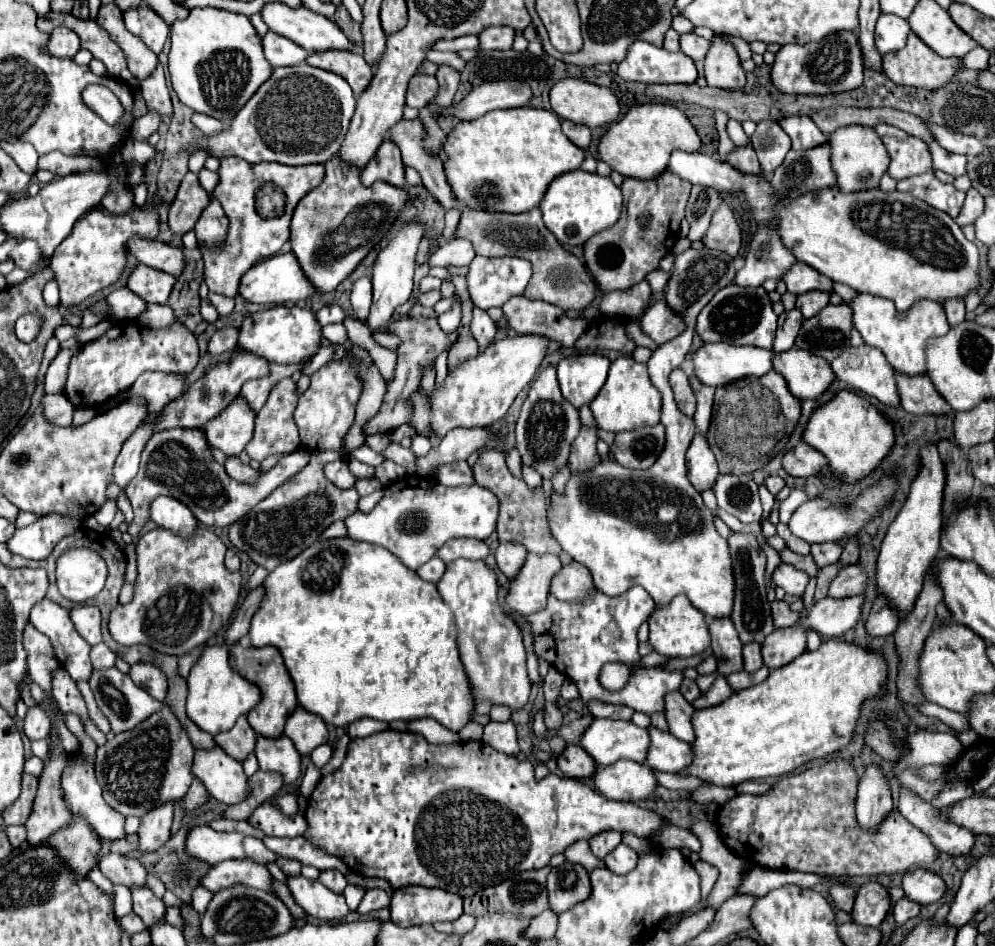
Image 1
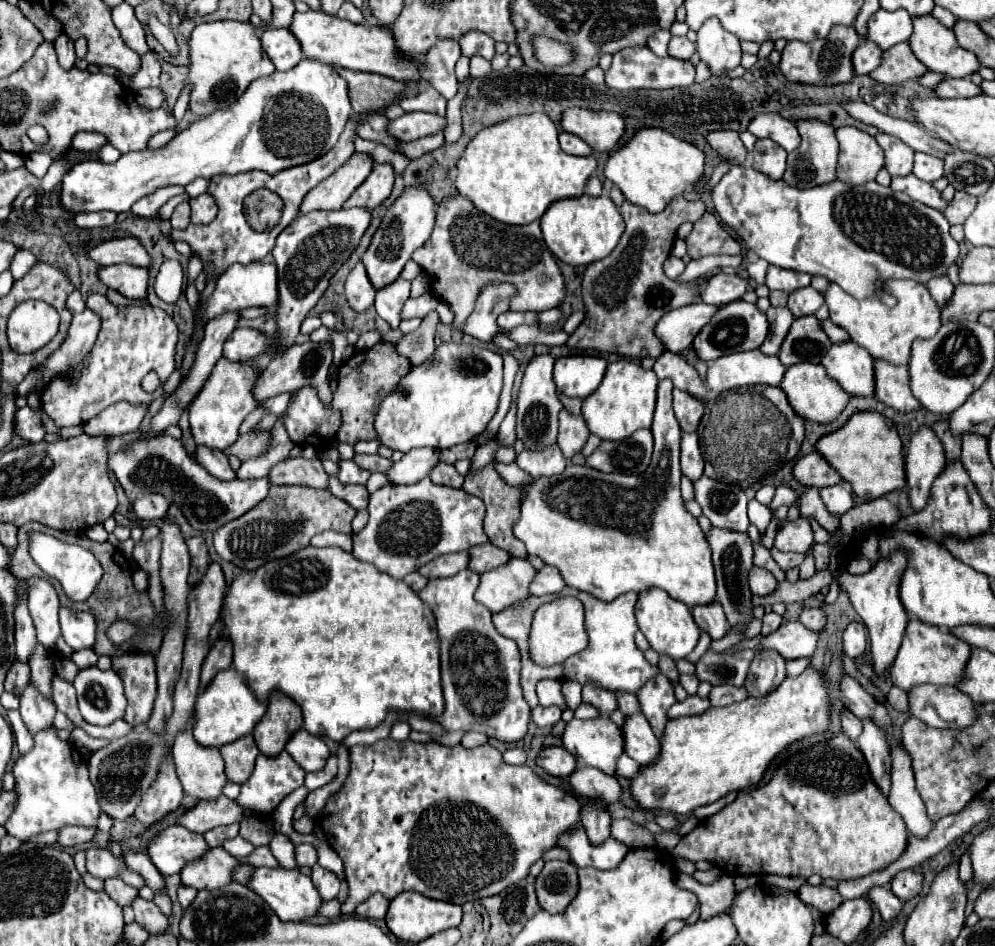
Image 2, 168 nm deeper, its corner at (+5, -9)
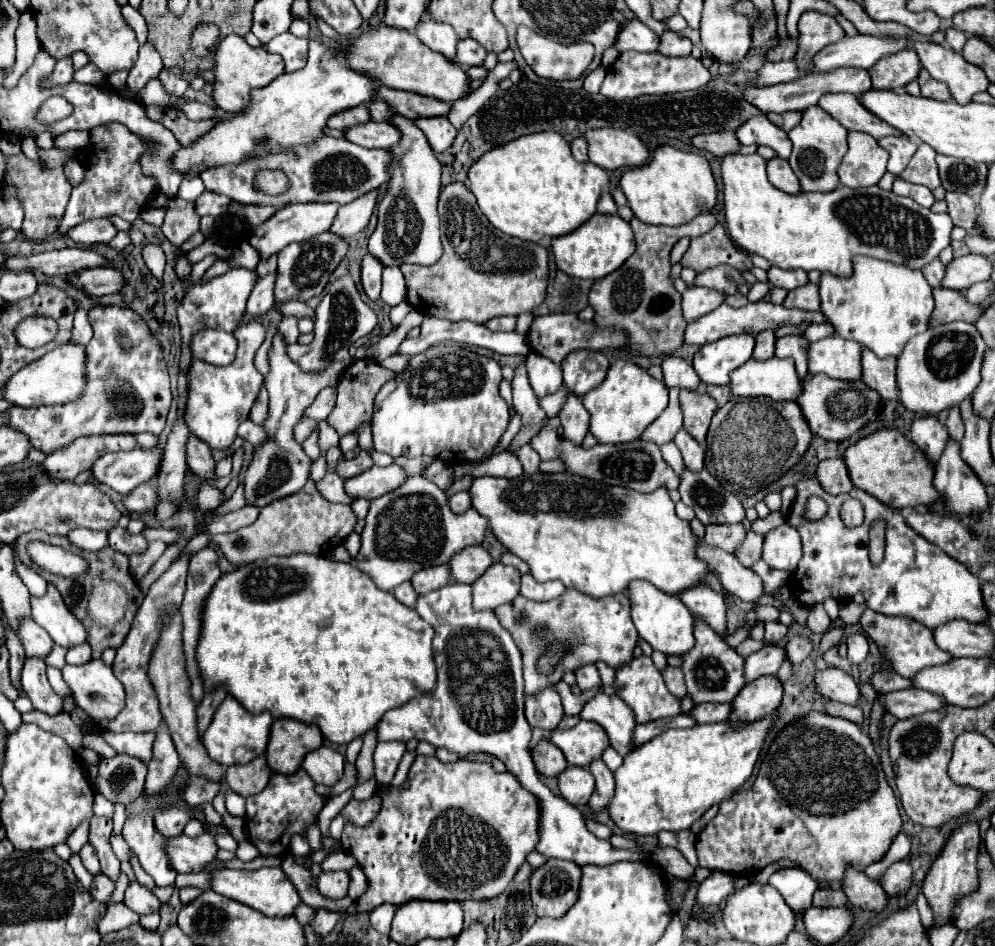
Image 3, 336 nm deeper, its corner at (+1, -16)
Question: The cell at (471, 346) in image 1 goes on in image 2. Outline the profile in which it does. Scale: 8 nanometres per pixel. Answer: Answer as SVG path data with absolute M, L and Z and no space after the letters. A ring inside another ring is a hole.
M449 195L439 203L433 235L413 253L413 261L429 273L431 293L453 309L457 327L473 311L479 291L491 283L511 283L517 289L509 301L513 311L553 309L565 297L563 275L543 241L539 221L531 225L505 225L481 213L461 195Z

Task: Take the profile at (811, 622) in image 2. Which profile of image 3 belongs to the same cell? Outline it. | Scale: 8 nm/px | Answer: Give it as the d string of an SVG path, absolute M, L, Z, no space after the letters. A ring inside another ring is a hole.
M799 634L799 636L789 638L785 650L789 652L789 658L791 658L793 664L801 664L805 658L811 656L811 652L813 652L813 642L811 642L805 634Z

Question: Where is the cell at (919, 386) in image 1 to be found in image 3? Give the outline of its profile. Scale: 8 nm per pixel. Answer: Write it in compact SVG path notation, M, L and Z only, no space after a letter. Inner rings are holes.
M867 348L863 350L863 380L869 388L879 392L883 400L897 400L897 360L893 356L877 358Z

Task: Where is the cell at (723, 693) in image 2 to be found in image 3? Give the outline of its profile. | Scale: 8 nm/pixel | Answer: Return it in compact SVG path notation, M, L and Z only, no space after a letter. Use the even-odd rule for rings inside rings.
M729 702L725 704L699 704L693 710L693 716L697 724L713 724L713 722L723 722L729 718L733 706Z

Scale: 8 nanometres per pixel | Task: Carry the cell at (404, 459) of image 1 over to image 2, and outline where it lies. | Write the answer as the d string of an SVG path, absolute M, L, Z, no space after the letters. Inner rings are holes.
M355 455L353 461L355 461L357 465L361 465L361 469L367 469L367 471L371 471L371 473L373 473L373 471L385 473L385 471L393 465L391 459L385 459L385 457L381 457L381 455Z

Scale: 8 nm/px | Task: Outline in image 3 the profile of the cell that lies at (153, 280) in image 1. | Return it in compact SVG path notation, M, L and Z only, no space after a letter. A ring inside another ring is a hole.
M91 268L81 274L71 274L69 278L77 288L93 296L107 296L117 294L125 286L125 276L117 268Z

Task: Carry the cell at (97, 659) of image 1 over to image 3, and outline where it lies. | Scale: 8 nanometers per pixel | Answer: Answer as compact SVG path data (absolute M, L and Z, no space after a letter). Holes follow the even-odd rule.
M79 644L77 648L69 648L67 652L67 664L87 664L91 662L91 646L89 644Z

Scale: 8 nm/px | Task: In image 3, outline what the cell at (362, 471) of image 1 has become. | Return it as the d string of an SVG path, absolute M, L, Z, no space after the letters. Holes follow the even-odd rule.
M313 432L313 436L309 436L309 440L303 444L303 450L311 460L317 460L321 456L321 450L319 450L319 444L317 444L317 434L319 432Z

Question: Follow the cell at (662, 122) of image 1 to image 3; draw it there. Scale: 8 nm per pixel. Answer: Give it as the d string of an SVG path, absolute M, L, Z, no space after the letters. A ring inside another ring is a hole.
M659 146L649 162L623 172L619 186L623 188L633 214L647 224L681 226L697 214L711 210L717 202L717 186L709 162L699 154L683 152L673 146Z

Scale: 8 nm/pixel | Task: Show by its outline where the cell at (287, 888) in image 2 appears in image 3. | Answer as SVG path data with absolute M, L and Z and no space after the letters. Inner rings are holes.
M259 868L259 870L219 870L213 876L213 890L221 892L233 900L241 900L243 904L249 904L263 914L271 918L287 918L295 914L295 908L301 904L301 898L297 894L297 888L293 882L285 876L281 868Z

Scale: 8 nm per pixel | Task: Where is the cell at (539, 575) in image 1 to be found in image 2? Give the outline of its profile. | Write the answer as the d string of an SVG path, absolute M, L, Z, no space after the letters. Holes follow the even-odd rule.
M511 557L505 565L481 575L475 601L485 605L491 613L503 611L529 595L529 583L535 573L537 571L525 559Z

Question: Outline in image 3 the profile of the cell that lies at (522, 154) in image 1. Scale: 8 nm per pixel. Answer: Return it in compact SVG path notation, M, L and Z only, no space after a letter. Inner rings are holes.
M535 132L529 136L521 136L517 140L511 140L509 144L501 148L493 148L485 152L475 164L469 168L469 188L477 198L477 204L481 212L489 218L489 222L515 238L541 242L545 236L563 236L579 228L585 220L589 220L595 214L597 200L601 196L601 190L609 184L609 174L597 164L591 162L577 162L571 152L569 144L563 140L557 132Z

